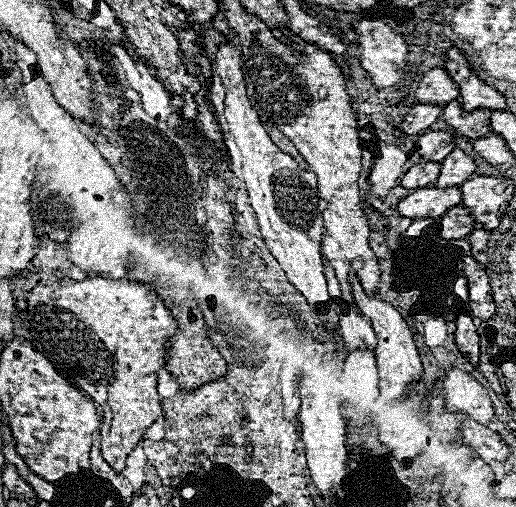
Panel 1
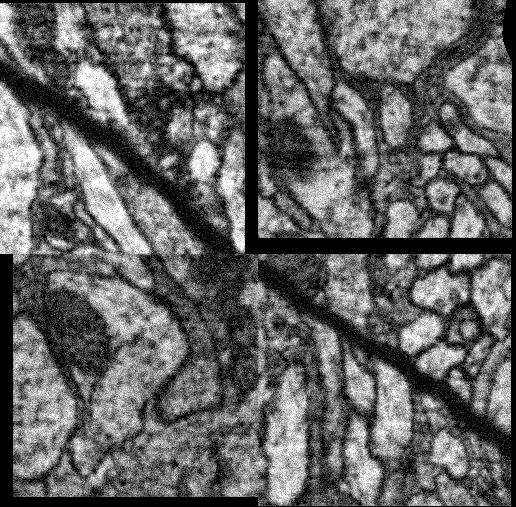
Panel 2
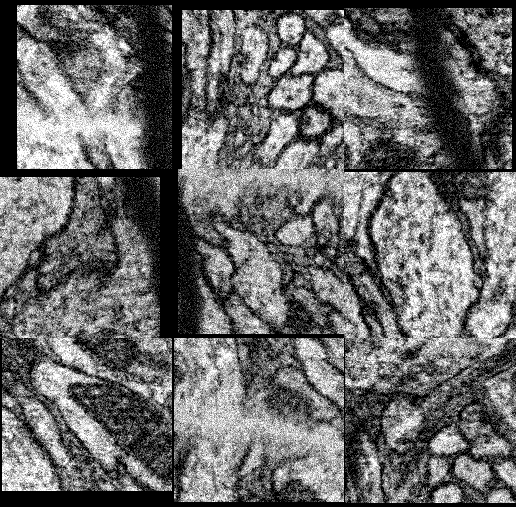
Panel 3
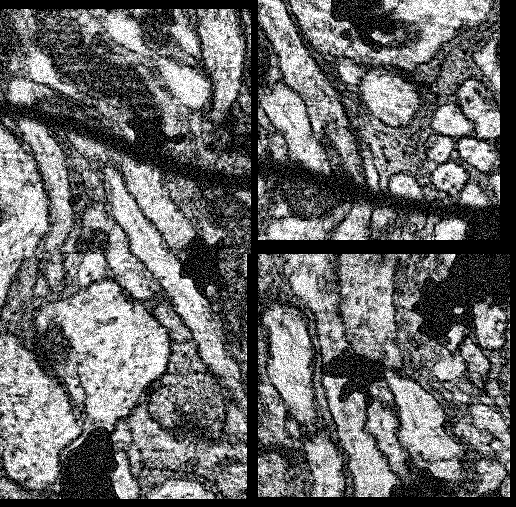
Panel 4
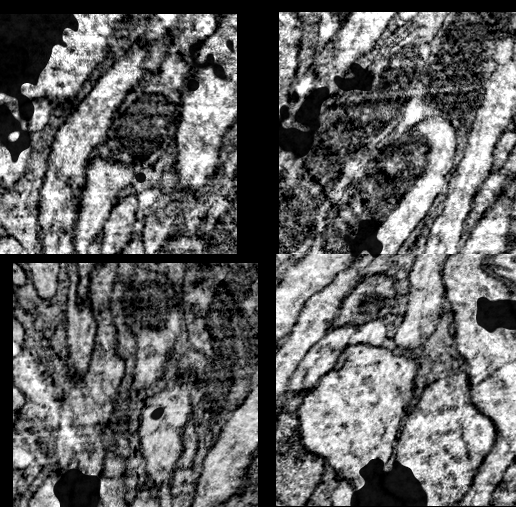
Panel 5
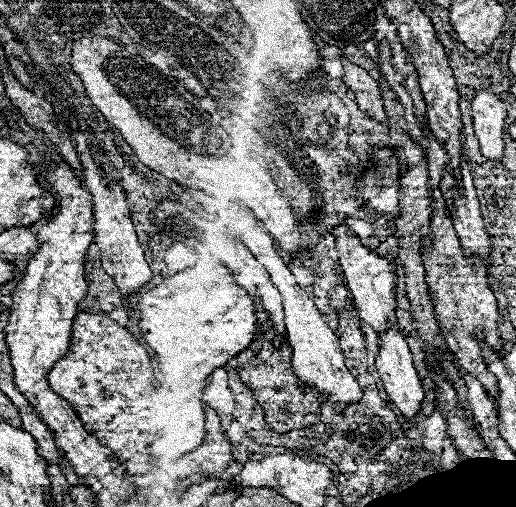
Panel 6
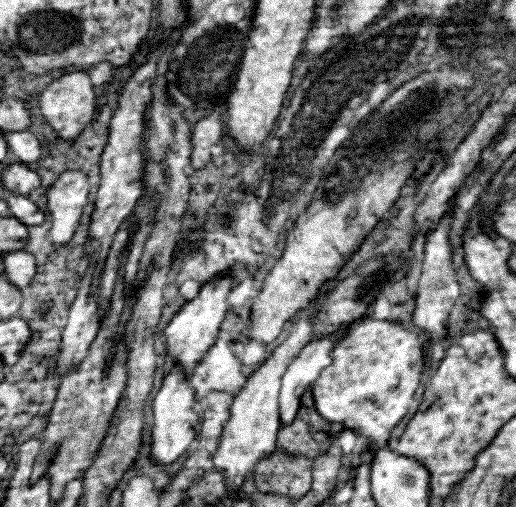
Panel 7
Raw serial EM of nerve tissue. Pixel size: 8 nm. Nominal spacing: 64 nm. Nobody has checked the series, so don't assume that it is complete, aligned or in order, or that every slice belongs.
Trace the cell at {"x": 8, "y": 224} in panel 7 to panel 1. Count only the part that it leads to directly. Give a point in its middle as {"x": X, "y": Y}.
{"x": 428, "y": 202}

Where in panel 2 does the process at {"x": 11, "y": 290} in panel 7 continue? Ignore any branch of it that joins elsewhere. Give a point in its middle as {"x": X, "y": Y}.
{"x": 435, "y": 363}

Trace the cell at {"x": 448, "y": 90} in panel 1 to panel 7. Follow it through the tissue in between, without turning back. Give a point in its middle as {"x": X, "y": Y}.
{"x": 11, "y": 116}

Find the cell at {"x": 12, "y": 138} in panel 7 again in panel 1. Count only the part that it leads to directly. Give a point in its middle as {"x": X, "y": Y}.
{"x": 425, "y": 115}

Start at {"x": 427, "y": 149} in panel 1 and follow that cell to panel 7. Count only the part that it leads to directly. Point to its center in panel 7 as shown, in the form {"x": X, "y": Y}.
{"x": 18, "y": 180}

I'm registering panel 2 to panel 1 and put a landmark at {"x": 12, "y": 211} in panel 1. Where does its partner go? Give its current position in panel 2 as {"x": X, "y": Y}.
{"x": 10, "y": 214}

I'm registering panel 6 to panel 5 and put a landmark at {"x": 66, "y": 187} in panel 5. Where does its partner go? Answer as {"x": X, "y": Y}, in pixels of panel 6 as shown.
{"x": 417, "y": 54}

